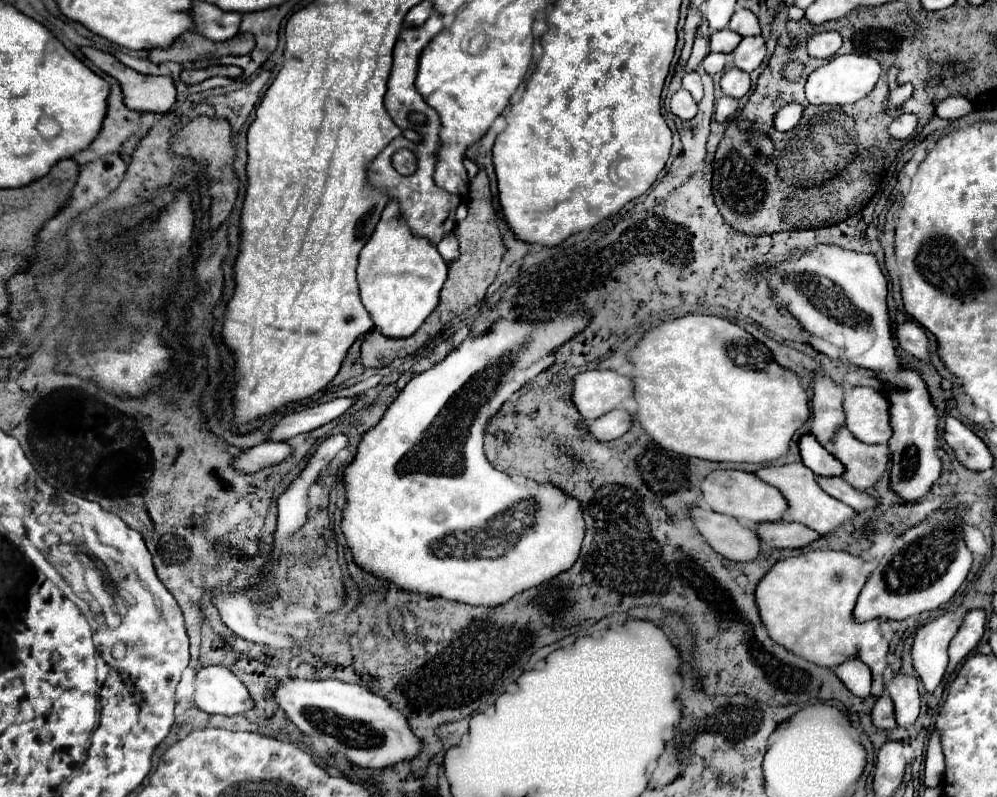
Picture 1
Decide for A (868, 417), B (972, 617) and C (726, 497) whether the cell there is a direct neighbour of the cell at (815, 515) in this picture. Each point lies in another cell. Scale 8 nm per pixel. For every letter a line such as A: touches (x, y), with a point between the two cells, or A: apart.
A: apart
B: apart
C: touches (774, 488)

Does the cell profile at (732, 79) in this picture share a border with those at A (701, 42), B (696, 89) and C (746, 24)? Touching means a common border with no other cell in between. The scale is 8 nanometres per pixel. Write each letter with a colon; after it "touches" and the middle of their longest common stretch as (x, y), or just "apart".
A: apart
B: apart
C: apart

